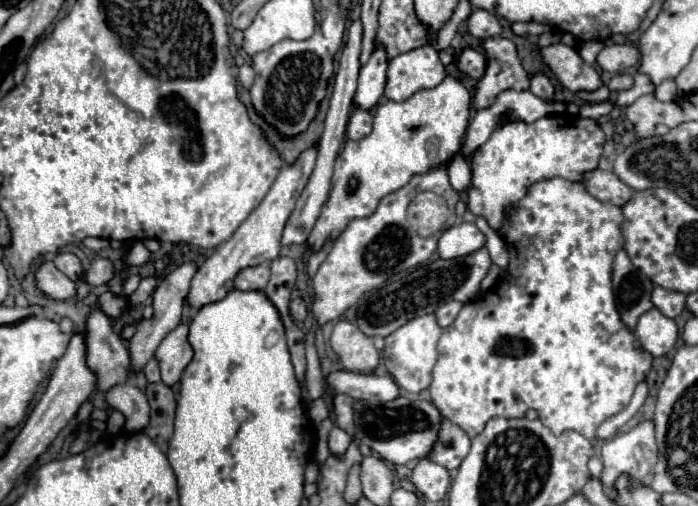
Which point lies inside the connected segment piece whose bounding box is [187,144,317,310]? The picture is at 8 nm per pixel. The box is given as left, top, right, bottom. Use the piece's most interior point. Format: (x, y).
(256, 241)

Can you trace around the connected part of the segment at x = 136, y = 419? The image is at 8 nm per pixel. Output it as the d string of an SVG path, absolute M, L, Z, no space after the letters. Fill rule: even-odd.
M117 384L107 394L107 404L125 414L125 428L141 432L149 422L149 404L145 394L133 384Z

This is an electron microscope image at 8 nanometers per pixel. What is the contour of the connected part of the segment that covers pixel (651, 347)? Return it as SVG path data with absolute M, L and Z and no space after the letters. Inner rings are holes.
M657 308L641 314L635 328L635 336L639 338L641 346L653 356L667 354L677 342L677 334L677 324L671 318L663 316Z

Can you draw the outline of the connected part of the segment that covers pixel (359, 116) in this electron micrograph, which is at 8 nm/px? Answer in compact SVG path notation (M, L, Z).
M353 108L349 124L347 124L347 138L349 140L361 140L365 138L369 132L373 130L373 116L369 110L361 110L361 108Z

